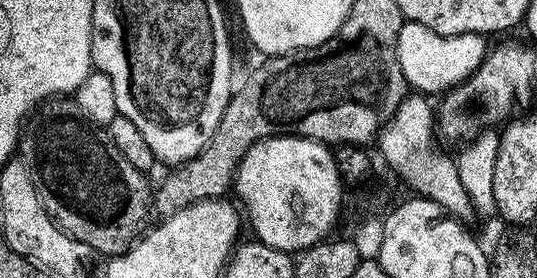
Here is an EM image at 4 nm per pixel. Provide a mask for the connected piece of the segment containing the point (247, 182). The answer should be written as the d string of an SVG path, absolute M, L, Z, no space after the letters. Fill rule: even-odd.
M274 136L263 138L255 143L243 156L243 160L237 169L237 177L234 178L232 189L237 189L241 197L240 205L245 205L244 213L247 215L247 222L253 225L256 241L266 244L280 244L282 247L301 246L302 251L319 245L321 241L317 238L317 178L309 178L309 170L313 170L313 162L317 162L317 154L309 158L309 146L314 146L317 141L314 138L299 138L293 136L293 154L289 154L289 136ZM285 162L297 162L293 170L285 170Z

